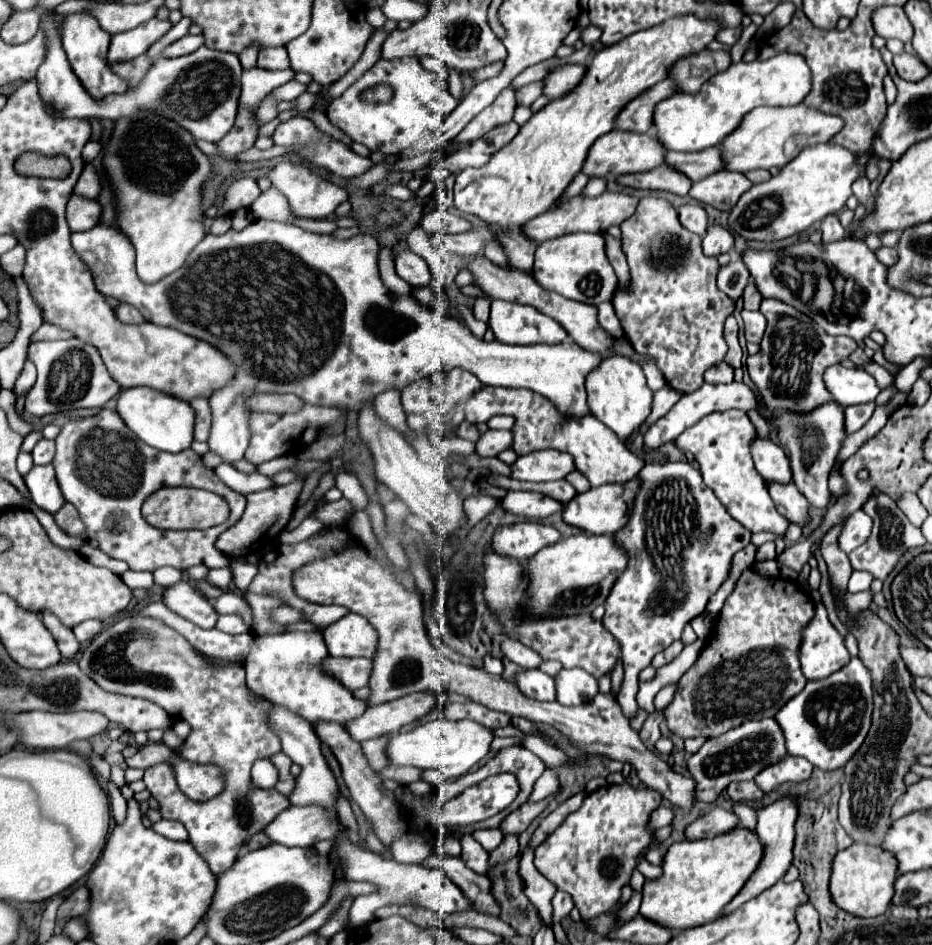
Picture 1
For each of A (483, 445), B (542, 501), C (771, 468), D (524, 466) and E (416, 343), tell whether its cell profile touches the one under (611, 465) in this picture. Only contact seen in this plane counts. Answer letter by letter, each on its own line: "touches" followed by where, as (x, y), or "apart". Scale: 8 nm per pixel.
A: touches (513, 437)
B: apart
C: apart
D: touches (555, 449)
E: touches (541, 395)

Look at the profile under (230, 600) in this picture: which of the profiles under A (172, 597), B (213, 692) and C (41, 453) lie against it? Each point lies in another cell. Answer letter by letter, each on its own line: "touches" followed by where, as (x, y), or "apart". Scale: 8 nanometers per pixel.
A: touches (215, 608)
B: apart
C: apart

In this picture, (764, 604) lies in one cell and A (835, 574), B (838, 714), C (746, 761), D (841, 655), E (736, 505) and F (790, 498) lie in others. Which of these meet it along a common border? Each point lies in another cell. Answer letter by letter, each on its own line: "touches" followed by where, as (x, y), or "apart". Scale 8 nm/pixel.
A: apart
B: touches (791, 698)
C: touches (739, 725)
D: touches (800, 645)
E: apart
F: apart

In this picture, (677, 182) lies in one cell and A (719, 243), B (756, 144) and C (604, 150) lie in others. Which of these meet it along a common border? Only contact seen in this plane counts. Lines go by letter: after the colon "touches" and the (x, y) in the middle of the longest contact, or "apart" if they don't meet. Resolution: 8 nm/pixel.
A: apart
B: apart
C: touches (640, 171)

